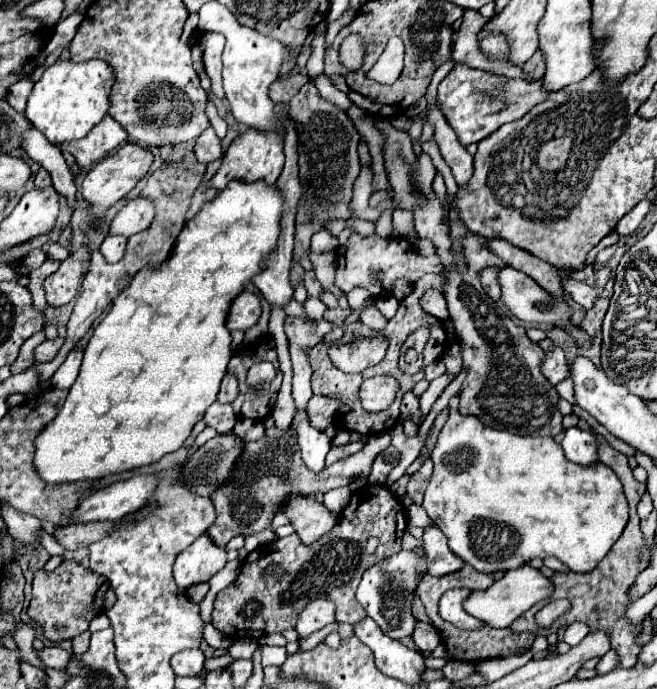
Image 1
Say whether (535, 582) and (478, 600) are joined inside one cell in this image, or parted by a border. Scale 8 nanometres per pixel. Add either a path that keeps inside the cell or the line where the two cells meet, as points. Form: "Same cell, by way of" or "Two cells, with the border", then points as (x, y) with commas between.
Same cell, by way of (500, 604)

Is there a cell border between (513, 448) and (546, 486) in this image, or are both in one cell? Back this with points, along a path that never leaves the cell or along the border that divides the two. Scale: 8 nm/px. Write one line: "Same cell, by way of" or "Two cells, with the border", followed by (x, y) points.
Same cell, by way of (526, 468)

